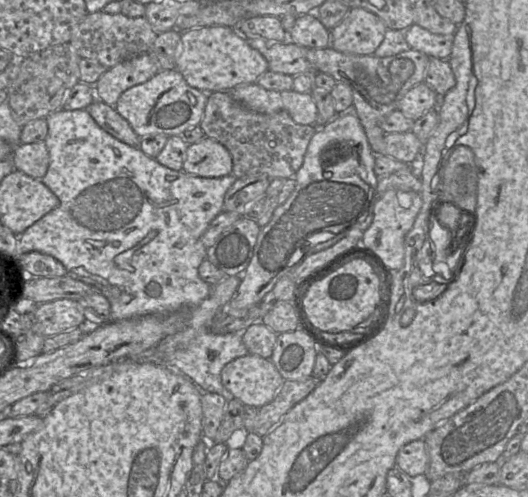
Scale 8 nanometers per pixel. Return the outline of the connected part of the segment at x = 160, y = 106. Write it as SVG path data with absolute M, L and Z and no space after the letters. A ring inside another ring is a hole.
M160 70L145 83L124 91L119 97L116 111L128 121L141 138L145 135L180 135L201 123L208 94L191 87L177 70Z

